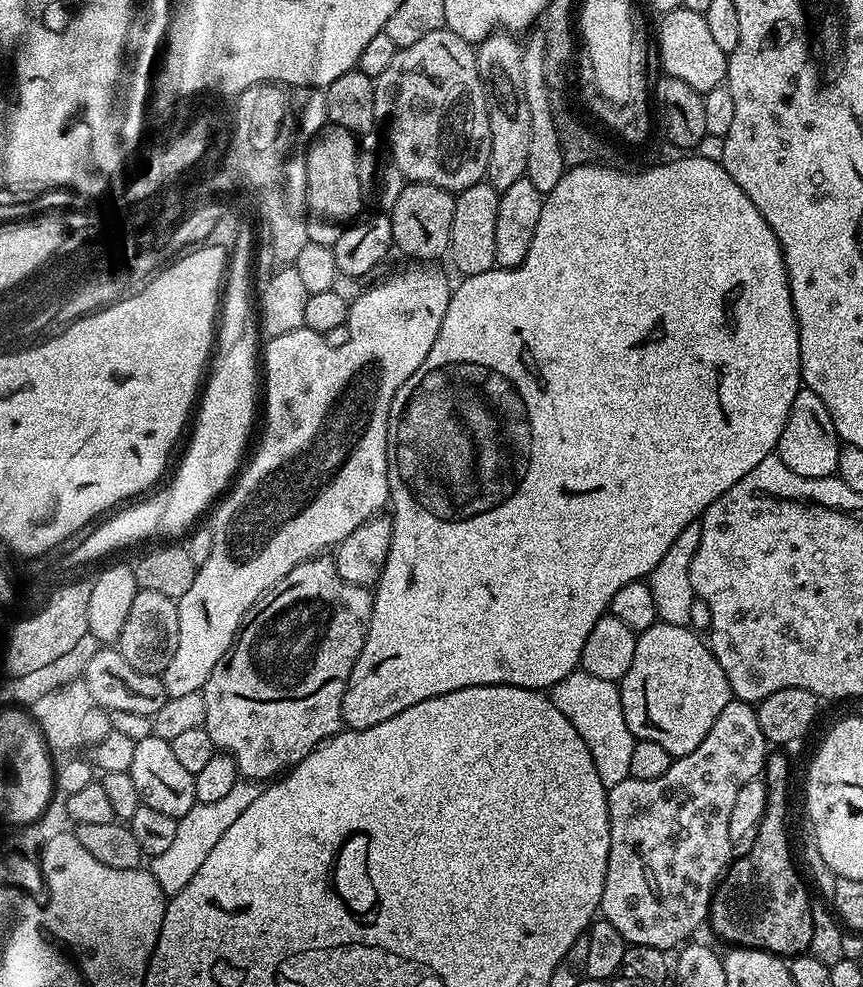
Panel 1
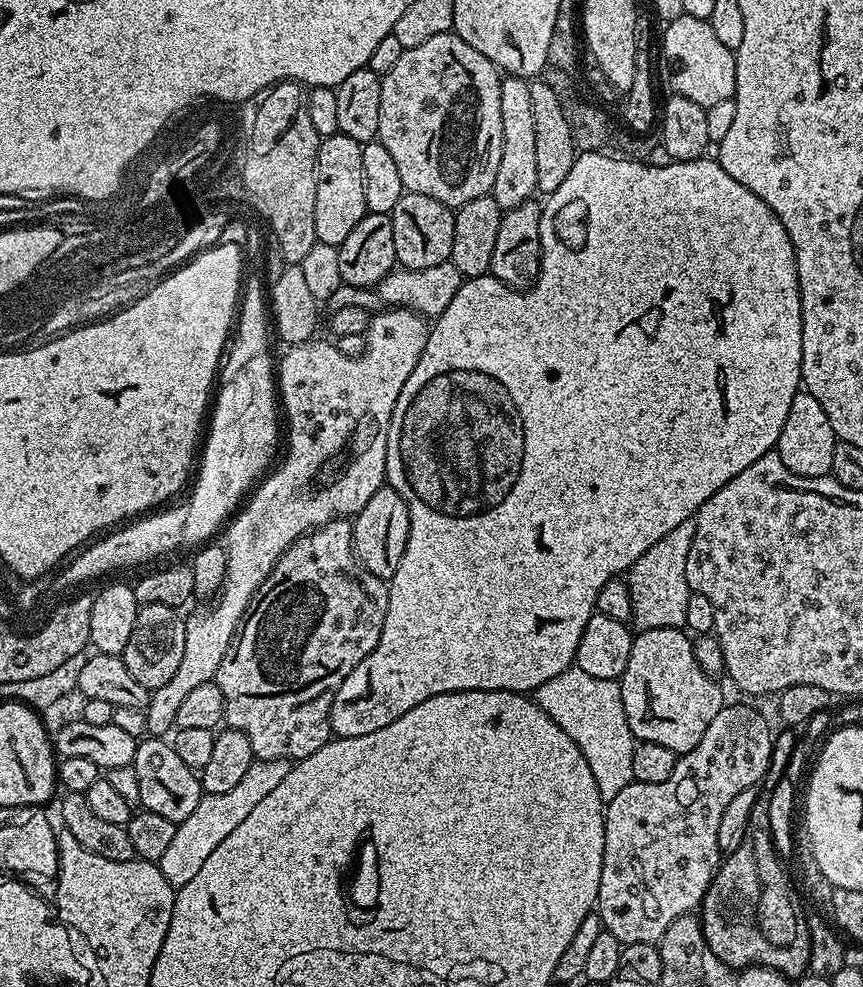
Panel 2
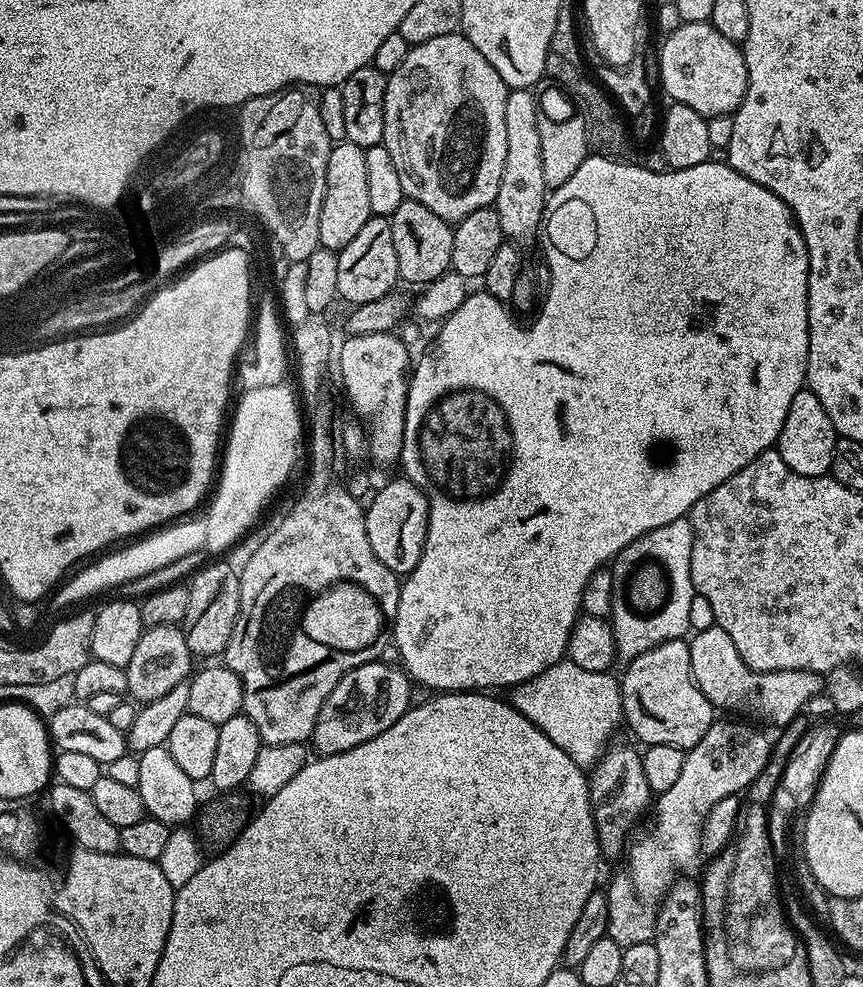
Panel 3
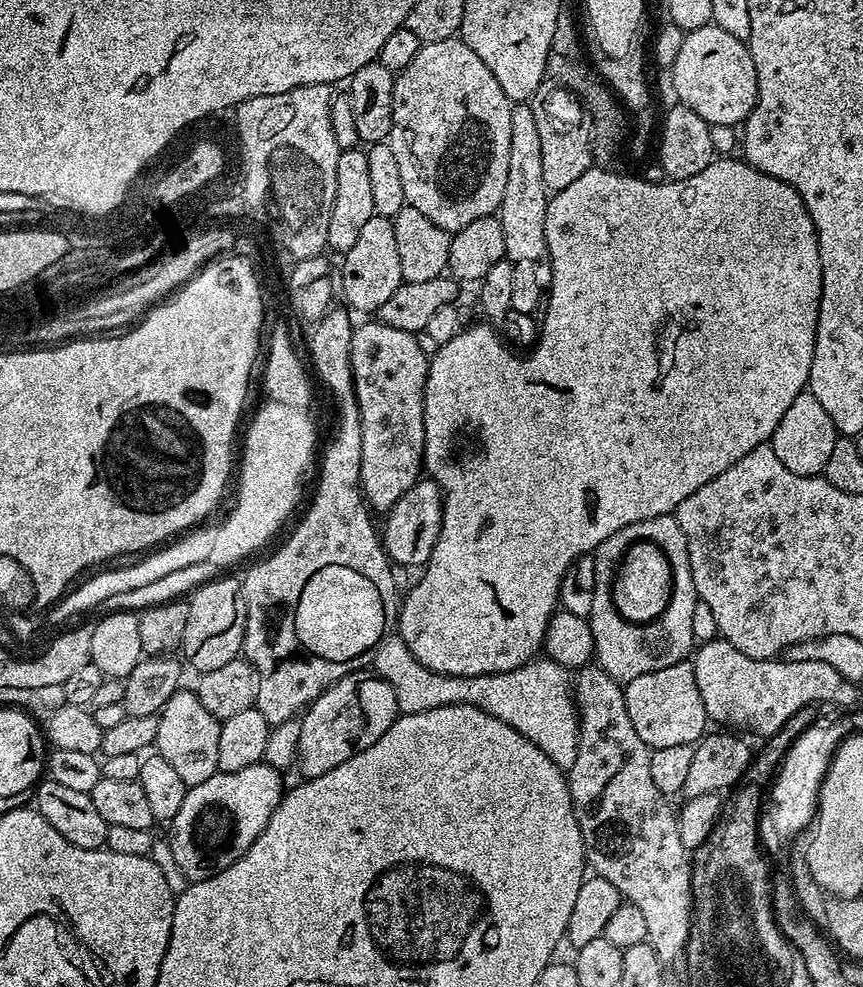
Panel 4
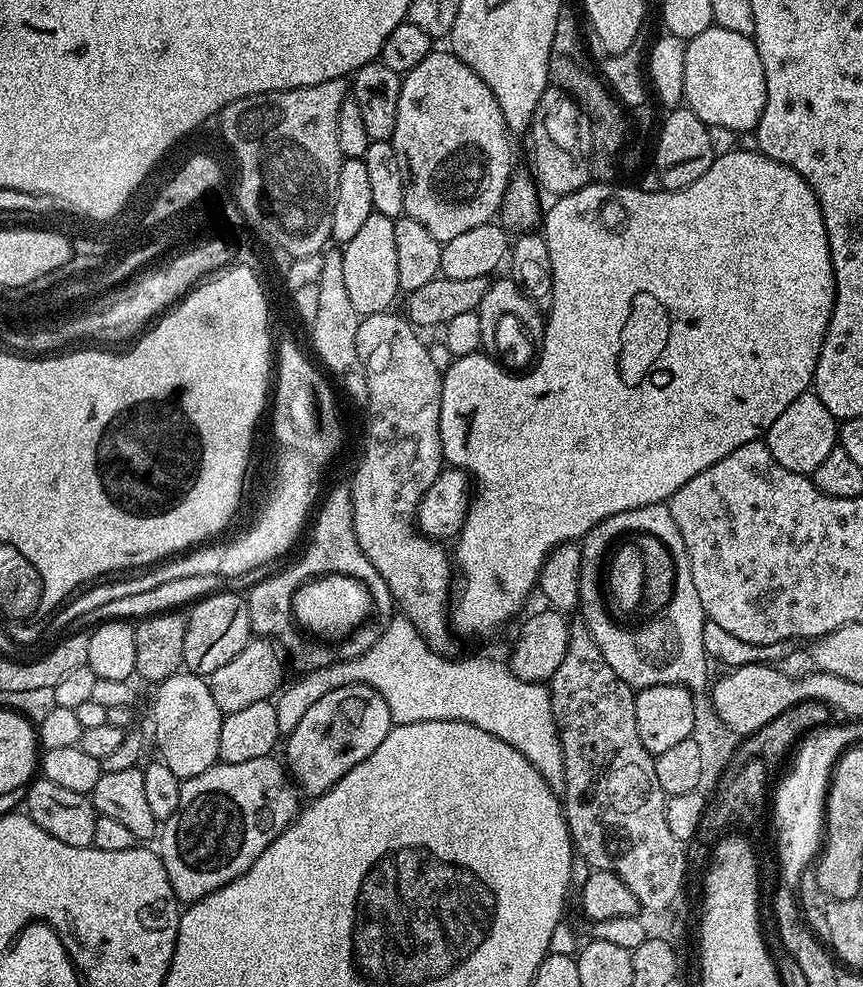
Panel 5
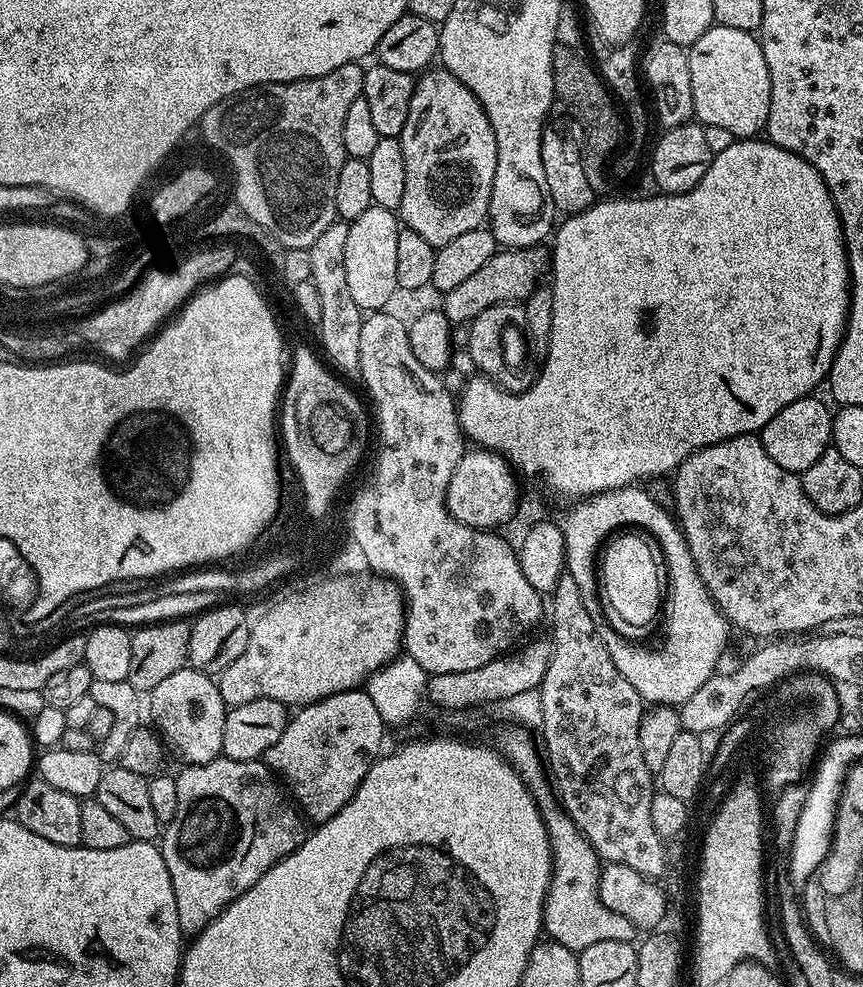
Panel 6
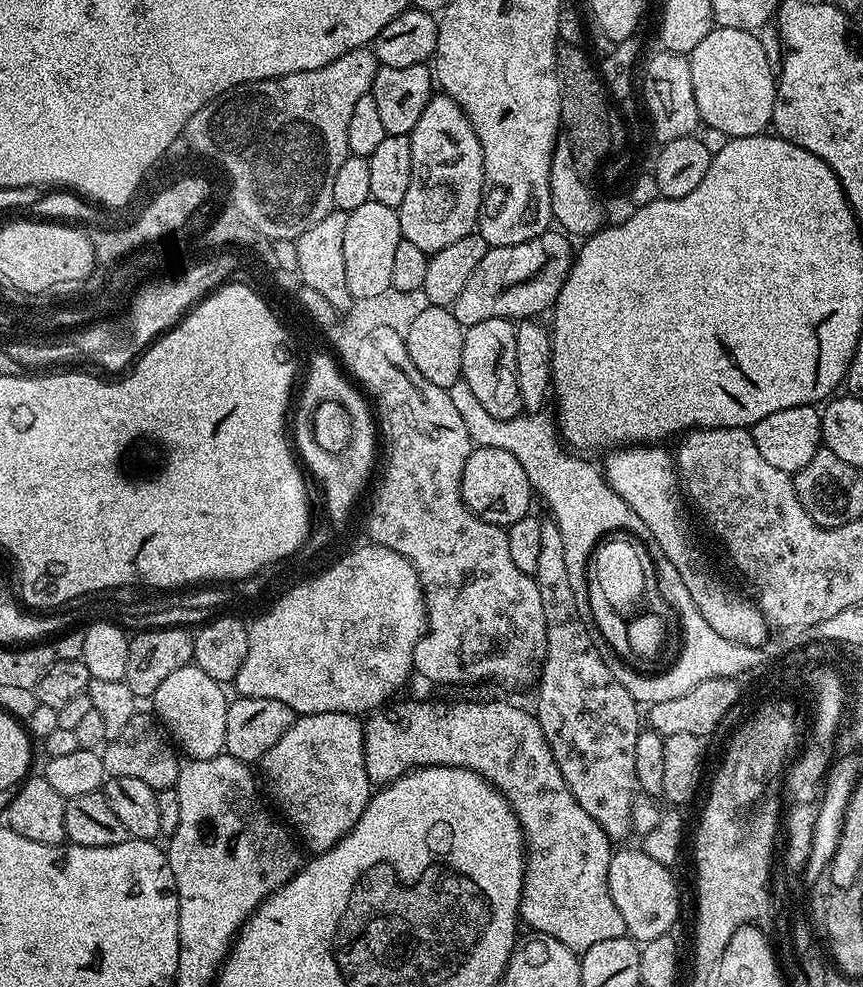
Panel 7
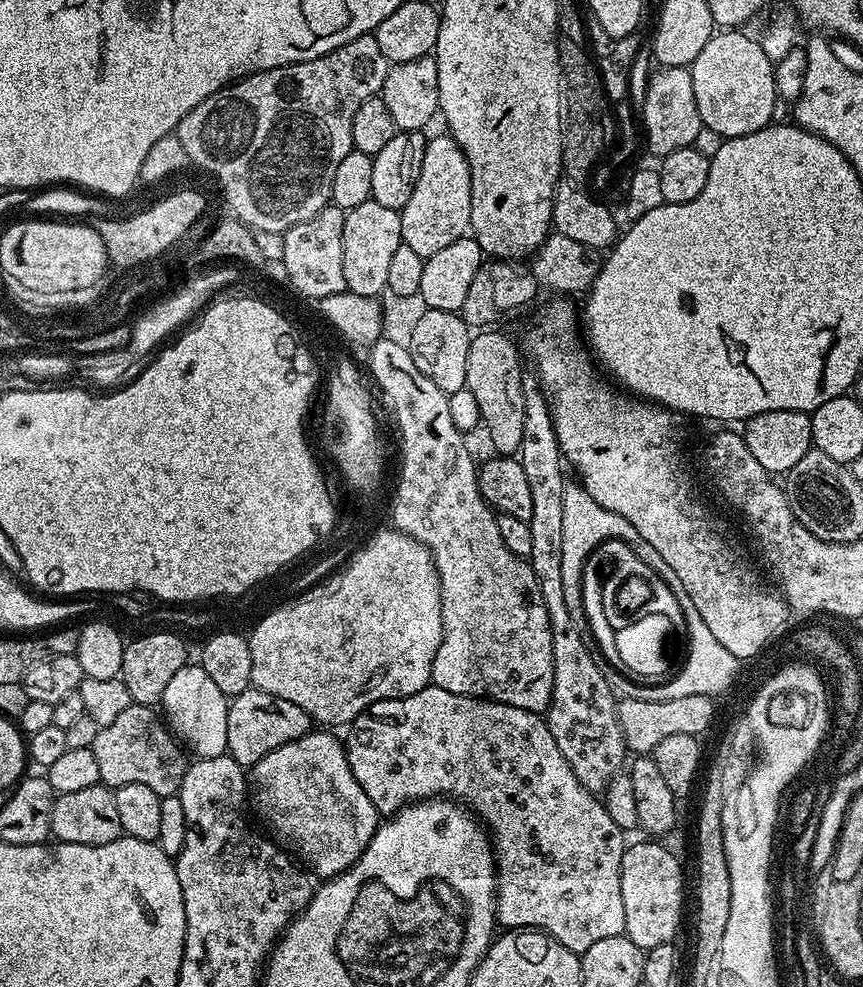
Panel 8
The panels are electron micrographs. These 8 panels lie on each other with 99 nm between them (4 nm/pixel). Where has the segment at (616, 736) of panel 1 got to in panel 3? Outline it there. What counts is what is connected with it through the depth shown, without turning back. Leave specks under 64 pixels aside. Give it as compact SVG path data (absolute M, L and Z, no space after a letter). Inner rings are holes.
M565 658L550 666L550 670L542 670L542 674L517 684L511 689L510 702L522 715L530 718L554 746L566 750L576 765L590 770L600 761L616 727L621 727L624 719L620 680L612 675L611 671L586 670Z

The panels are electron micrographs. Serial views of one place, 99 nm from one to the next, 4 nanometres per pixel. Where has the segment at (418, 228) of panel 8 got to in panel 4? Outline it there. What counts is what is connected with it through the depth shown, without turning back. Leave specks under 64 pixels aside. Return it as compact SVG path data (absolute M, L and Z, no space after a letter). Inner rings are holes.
M459 38L421 44L418 54L414 54L413 60L410 61L410 66L395 73L395 77L394 122L386 142L394 150L394 159L398 162L405 204L414 206L414 210L426 214L426 218L430 218L434 226L442 226L442 230L450 233L462 230L462 226L470 226L470 222L478 222L478 218L496 216L500 210L502 193L506 190L506 170L510 170L510 114L513 106L513 101L509 100L506 90L498 86L498 78L490 74L486 62L482 62L482 58L478 58L478 54L474 54L474 50L470 50L470 46L466 46L466 42Z

